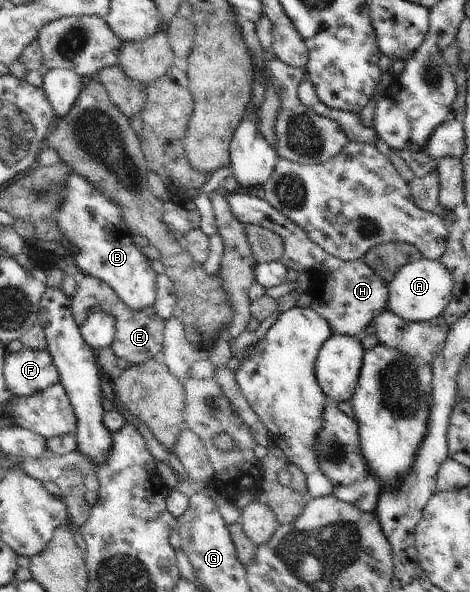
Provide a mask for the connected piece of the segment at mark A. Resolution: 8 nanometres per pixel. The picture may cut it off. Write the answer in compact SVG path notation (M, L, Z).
M423 257L404 265L388 283L389 312L410 322L426 322L438 318L451 301L453 293L453 276L439 260L428 260Z

